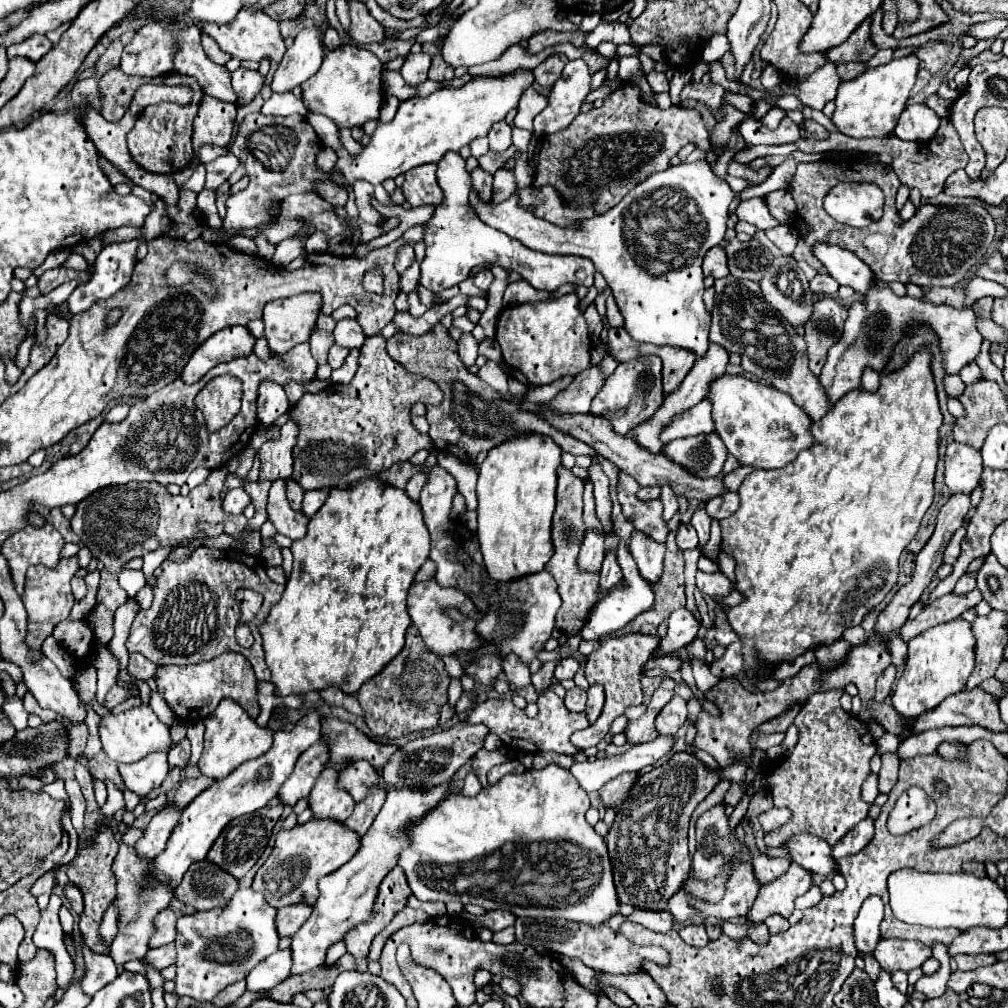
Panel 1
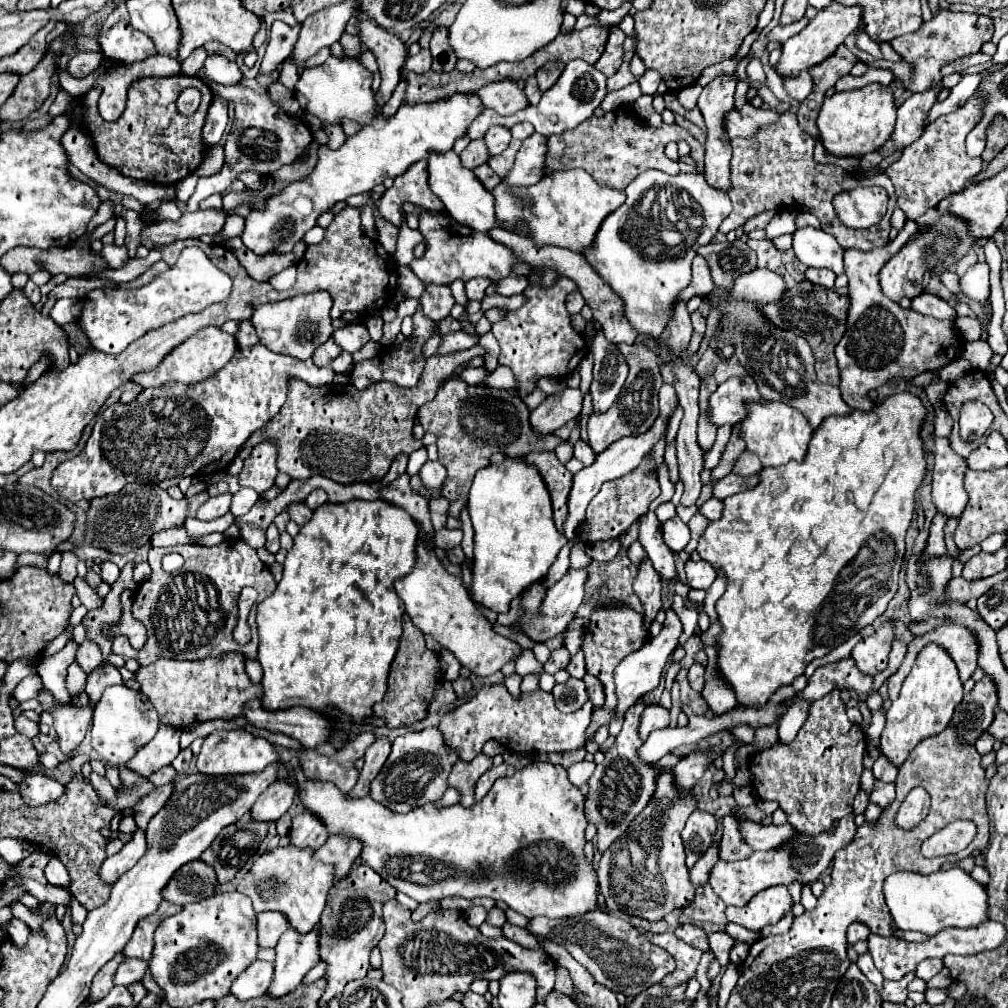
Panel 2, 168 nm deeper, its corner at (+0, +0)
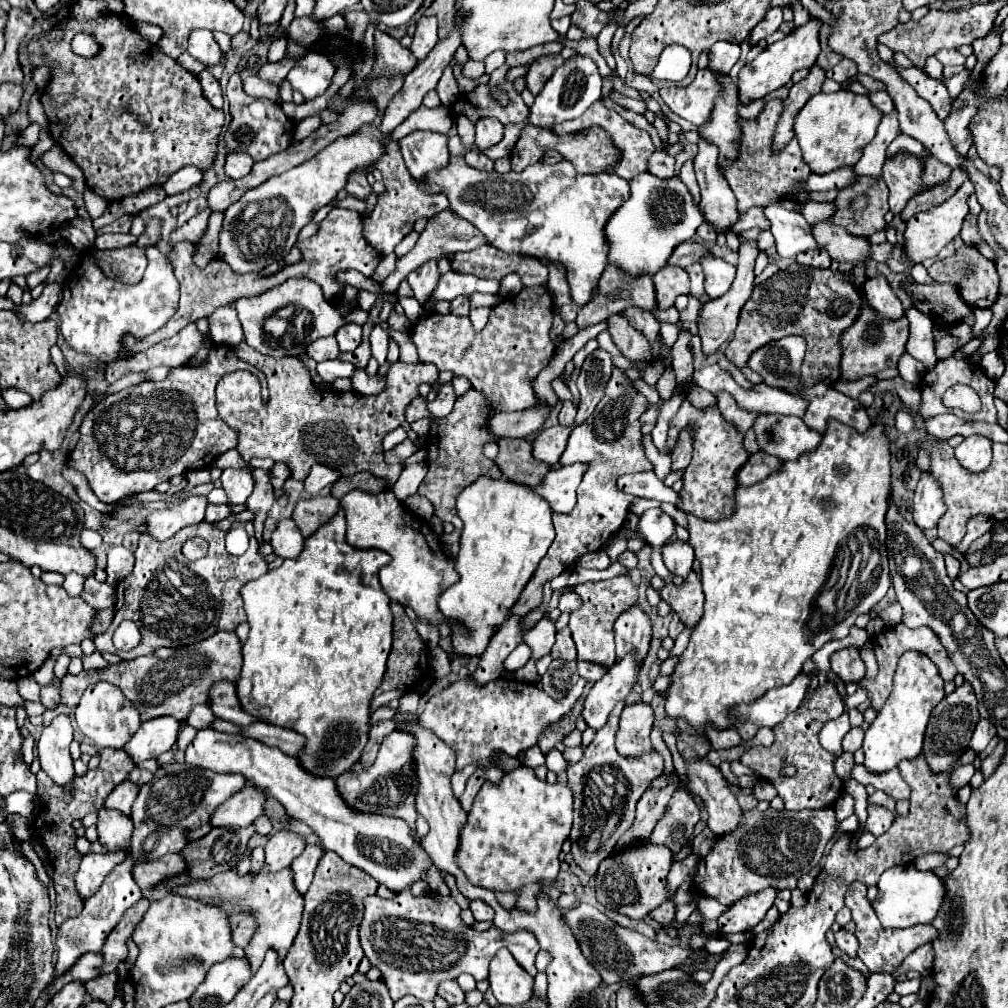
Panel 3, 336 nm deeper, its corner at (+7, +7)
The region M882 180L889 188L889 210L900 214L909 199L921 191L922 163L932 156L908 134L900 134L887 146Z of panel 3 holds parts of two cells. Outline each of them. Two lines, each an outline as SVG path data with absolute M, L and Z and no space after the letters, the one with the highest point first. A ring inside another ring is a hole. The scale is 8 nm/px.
M900 134L891 142L889 146L887 146L887 150L885 151L886 159L890 159L897 155L897 153L908 151L911 154L922 155L925 150L925 146L919 142L919 140L915 140L911 138L908 134Z
M903 151L884 162L882 180L889 188L889 210L893 214L900 214L908 200L920 193L922 163L929 156L929 151L918 156Z

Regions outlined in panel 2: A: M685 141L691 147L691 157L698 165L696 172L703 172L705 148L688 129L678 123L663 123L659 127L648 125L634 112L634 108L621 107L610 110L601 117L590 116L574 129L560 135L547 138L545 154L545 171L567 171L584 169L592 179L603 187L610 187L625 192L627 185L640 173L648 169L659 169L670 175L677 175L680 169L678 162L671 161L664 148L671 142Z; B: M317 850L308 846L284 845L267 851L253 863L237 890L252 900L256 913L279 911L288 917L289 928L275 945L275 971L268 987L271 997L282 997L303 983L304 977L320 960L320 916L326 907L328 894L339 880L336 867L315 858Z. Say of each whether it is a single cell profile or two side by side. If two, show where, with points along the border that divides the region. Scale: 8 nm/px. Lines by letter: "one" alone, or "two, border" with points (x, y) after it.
A: one
B: two, border (317, 925), (307, 932), (300, 932), (293, 926), (289, 927)

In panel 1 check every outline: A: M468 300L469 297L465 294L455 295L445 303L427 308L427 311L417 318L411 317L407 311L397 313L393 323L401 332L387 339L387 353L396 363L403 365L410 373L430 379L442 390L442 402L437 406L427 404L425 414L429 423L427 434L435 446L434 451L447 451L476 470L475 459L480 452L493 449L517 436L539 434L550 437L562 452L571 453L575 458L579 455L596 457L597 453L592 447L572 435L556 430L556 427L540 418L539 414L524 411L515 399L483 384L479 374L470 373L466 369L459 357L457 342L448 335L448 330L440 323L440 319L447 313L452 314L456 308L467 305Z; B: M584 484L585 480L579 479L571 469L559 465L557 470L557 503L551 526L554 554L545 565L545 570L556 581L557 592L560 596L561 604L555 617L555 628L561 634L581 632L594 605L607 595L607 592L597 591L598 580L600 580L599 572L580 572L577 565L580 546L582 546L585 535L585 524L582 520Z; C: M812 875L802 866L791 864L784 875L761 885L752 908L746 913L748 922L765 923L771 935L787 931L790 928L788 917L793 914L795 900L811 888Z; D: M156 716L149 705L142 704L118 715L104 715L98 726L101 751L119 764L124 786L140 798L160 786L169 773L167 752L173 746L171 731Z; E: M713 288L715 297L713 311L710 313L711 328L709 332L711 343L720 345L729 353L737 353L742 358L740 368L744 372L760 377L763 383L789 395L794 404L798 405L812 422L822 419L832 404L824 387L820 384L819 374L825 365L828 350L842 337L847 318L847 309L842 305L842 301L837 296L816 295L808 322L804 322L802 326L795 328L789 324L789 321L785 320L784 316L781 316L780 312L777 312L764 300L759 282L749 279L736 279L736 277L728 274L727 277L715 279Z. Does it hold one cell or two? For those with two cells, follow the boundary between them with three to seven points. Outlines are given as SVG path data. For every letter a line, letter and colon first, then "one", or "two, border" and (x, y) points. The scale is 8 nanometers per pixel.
A: two, border (439, 322), (422, 335), (401, 332)
B: one
C: two, border (787, 920), (778, 914), (771, 914), (763, 922)
D: two, border (166, 752), (152, 751), (134, 762), (119, 764)
E: two, border (797, 328), (796, 332), (806, 345), (808, 367), (818, 376)

